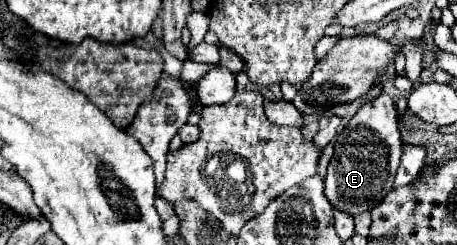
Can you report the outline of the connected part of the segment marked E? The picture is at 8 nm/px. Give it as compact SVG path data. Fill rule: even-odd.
M380 93L368 107L360 107L334 143L334 157L328 165L324 193L334 209L348 215L370 211L394 185L400 163L402 137L398 129L398 111L388 93Z

